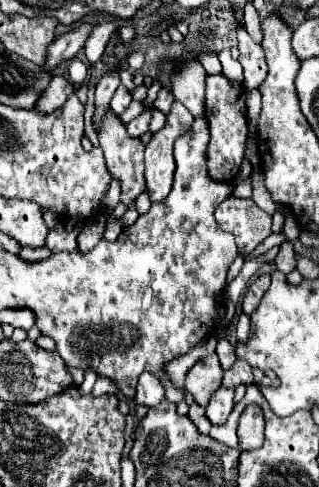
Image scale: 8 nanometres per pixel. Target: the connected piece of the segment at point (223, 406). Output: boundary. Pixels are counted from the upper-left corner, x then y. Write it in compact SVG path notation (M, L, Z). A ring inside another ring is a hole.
M221 386L217 390L217 394L211 396L209 406L207 406L207 418L213 424L221 424L221 422L225 422L225 418L229 418L229 414L235 408L233 396L235 396L235 390L233 388L225 388L225 386Z

